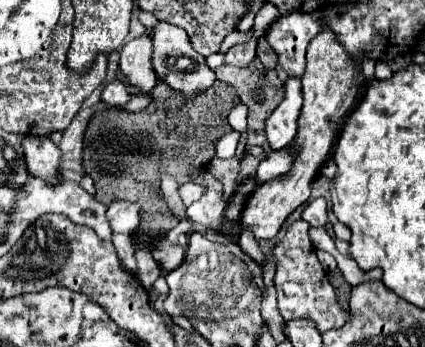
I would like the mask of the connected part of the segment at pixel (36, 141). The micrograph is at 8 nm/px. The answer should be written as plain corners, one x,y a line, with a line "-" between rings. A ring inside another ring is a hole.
24,136
22,140
24,148
24,158
28,172
32,176
44,178
48,182
54,182
58,178
58,160
60,160
60,150
48,136

